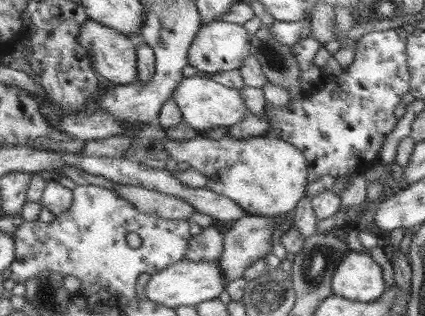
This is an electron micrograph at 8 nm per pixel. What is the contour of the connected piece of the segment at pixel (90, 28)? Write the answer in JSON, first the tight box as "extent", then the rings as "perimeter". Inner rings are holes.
{"extent":[80,19,140,85],"perimeter":[[[91,19],[87,23],[83,23],[80,44],[91,54],[96,70],[112,84],[126,85],[135,83],[139,79],[140,65],[137,42],[127,33]]]}

